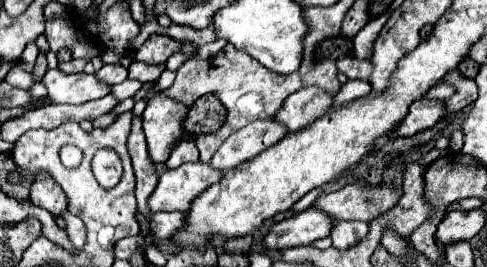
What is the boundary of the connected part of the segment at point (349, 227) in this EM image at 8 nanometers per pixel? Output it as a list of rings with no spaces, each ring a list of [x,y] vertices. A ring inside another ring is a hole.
[[[336,222],[332,228],[332,244],[338,250],[350,248],[368,234],[368,222]]]

